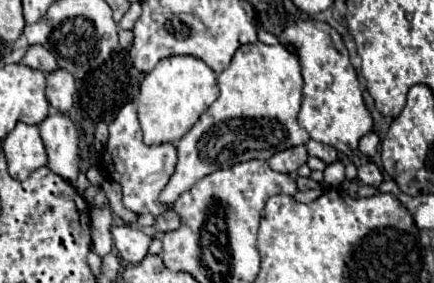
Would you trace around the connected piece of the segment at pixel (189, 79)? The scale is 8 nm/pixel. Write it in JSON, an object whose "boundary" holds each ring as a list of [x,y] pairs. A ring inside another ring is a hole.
{"boundary":[[[176,55],[162,59],[154,71],[150,71],[142,85],[138,97],[138,119],[144,133],[146,145],[178,143],[186,131],[198,121],[198,117],[216,101],[218,87],[214,71],[190,55]]]}

